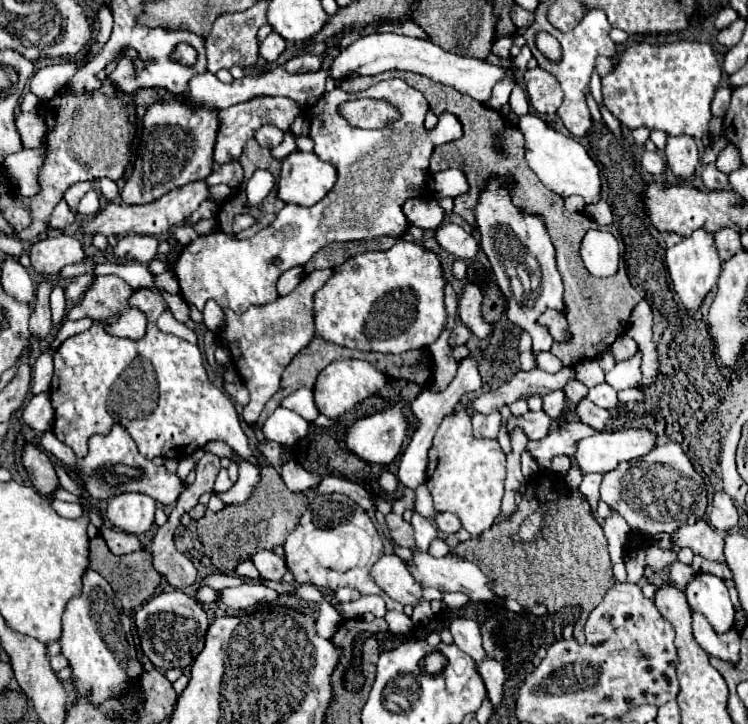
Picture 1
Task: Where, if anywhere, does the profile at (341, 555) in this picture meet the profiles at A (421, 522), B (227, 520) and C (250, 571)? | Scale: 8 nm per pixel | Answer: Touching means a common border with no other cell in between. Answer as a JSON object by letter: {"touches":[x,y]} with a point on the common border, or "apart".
{"A":"apart","B":{"touches":[298,522]},"C":"apart"}

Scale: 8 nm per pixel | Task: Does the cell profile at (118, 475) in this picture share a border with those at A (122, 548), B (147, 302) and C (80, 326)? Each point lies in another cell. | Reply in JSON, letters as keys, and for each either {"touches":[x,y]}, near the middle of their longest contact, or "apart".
{"A":"apart","B":{"touches":[102,433]},"C":"apart"}

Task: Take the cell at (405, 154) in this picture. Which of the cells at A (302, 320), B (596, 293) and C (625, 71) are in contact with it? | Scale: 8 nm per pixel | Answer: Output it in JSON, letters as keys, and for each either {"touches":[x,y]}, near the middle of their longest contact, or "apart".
{"A":{"touches":[250,307]},"B":{"touches":[448,142]},"C":"apart"}

